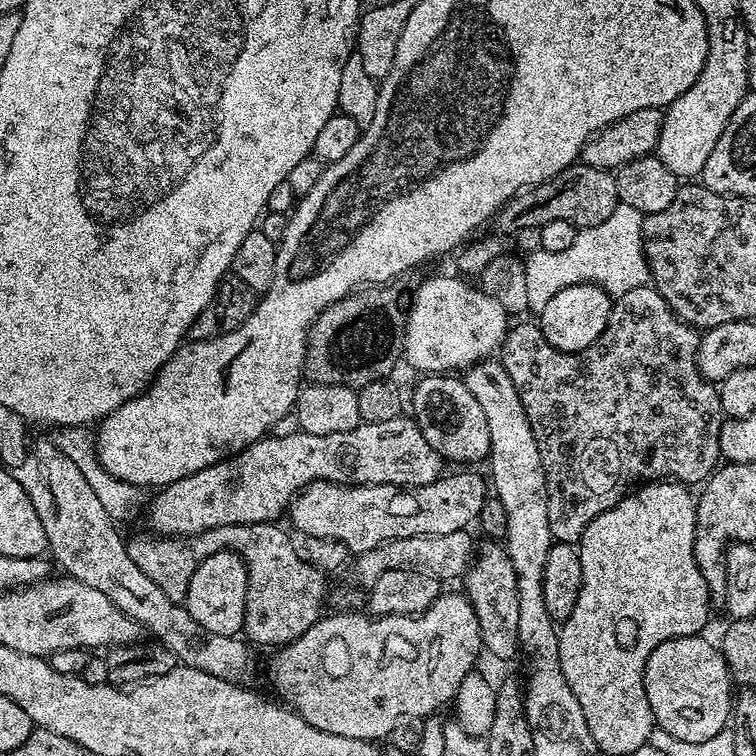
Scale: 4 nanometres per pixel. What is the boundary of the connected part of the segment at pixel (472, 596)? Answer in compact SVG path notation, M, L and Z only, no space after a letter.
M484 542L481 548L479 545L472 564L462 577L462 591L474 606L483 649L502 660L517 655L520 647L518 578L514 574L514 562L510 562L507 547L496 542Z

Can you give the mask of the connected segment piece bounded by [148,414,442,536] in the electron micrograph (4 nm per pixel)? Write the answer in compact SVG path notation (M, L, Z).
M404 414L388 422L362 422L354 430L342 434L306 434L301 431L285 436L269 434L235 456L164 485L153 495L156 497L148 508L148 524L152 527L149 529L161 536L193 536L202 530L214 530L214 526L271 524L279 521L283 512L285 515L289 511L292 501L303 488L319 480L335 484L396 484L400 488L417 488L440 479L440 464L442 457L426 438L422 438L422 430L418 430L415 420Z

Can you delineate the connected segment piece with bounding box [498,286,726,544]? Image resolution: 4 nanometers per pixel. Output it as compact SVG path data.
M651 286L635 288L615 297L606 330L602 330L602 334L589 348L583 348L578 353L563 352L550 346L539 323L513 323L509 327L508 335L505 336L498 353L498 359L504 365L506 374L510 374L510 382L514 382L514 390L518 390L518 398L522 398L526 418L530 418L530 430L534 430L534 442L538 442L538 454L542 458L542 470L548 491L548 517L553 541L561 544L576 544L588 523L598 518L598 514L614 507L622 497L628 495L633 486L641 482L671 478L685 486L693 486L692 484L700 486L716 471L722 460L718 446L718 434L722 430L726 417L720 405L717 385L705 380L696 365L696 351L700 345L700 337L701 333L697 329L674 315L666 298L662 298L662 294L658 294L658 290Z

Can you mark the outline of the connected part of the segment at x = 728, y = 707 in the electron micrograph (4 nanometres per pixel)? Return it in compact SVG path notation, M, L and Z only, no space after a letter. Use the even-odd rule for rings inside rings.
M703 635L695 636L679 636L678 638L668 639L662 642L662 646L658 646L654 650L654 654L650 654L650 658L646 662L646 670L644 671L644 685L646 686L646 698L650 702L650 710L656 728L666 730L666 734L670 734L674 738L682 738L682 742L706 742L706 738L714 738L714 734L725 731L729 727L730 717L732 715L732 706L734 703L734 681L732 675L728 673L728 663L724 660L724 653L720 651L715 643L704 639Z

